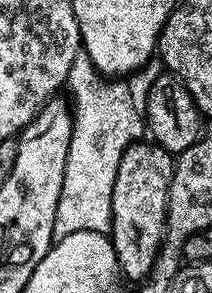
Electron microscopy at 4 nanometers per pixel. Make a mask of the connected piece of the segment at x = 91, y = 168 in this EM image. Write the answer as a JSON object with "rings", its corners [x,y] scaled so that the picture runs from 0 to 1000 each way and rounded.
{"rings":[[[358,222],[335,232],[311,294],[335,297],[330,348],[344,355],[335,399],[335,478],[325,536],[307,563],[307,618],[288,631],[288,672],[269,686],[269,741],[250,754],[259,816],[325,809],[325,795],[434,788],[505,802],[524,785],[533,713],[533,618],[552,618],[552,563],[613,488],[651,488],[684,461],[684,392],[627,358],[594,280],[509,276],[425,222]]]}

